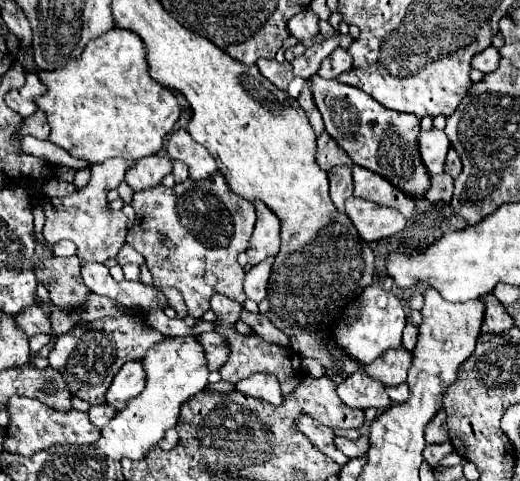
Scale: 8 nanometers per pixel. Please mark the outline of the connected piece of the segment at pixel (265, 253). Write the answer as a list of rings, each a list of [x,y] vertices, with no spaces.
[[[261,201],[253,203],[257,209],[257,223],[255,231],[251,235],[251,245],[247,249],[247,257],[251,265],[257,265],[263,261],[263,257],[271,257],[279,253],[279,243],[281,243],[281,223],[279,217]]]

